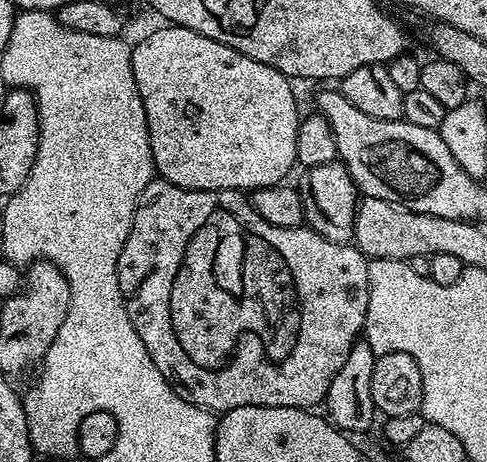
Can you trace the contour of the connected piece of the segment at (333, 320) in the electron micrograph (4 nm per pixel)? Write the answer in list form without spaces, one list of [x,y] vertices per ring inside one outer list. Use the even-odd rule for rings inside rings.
[[[154,178],[146,186],[146,190],[142,190],[142,194],[136,203],[134,210],[134,222],[130,226],[130,234],[124,243],[122,254],[118,258],[118,282],[120,289],[124,295],[124,305],[128,311],[128,317],[132,325],[138,330],[138,338],[142,338],[142,342],[148,340],[146,350],[150,354],[150,358],[154,362],[154,366],[158,366],[158,370],[162,370],[162,374],[167,380],[172,381],[173,385],[182,393],[185,400],[192,404],[197,404],[199,408],[206,408],[216,414],[223,414],[230,411],[231,408],[238,406],[282,406],[283,408],[307,408],[315,409],[316,403],[323,401],[327,397],[330,390],[330,382],[334,382],[334,374],[338,374],[338,370],[342,370],[342,362],[346,362],[346,354],[350,354],[350,350],[361,339],[362,333],[365,331],[368,323],[368,266],[370,260],[365,256],[359,248],[351,243],[335,244],[328,241],[322,234],[315,232],[312,228],[301,226],[299,228],[279,228],[270,222],[266,222],[266,218],[262,218],[262,214],[258,214],[254,210],[251,199],[243,191],[231,188],[230,190],[190,190],[182,186],[174,186],[169,180]],[[200,384],[216,384],[216,388],[200,388]]]

